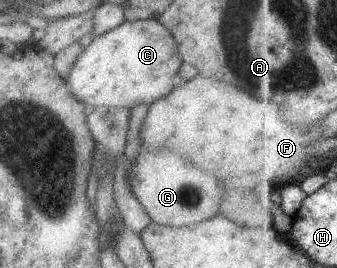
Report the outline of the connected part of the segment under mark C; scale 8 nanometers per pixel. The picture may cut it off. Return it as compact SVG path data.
M154 17L132 22L124 20L112 30L100 36L94 36L94 39L83 50L84 52L80 53L70 68L65 83L72 96L83 103L87 110L99 106L129 109L139 104L150 106L154 100L164 98L174 88L172 79L182 65L182 60L176 52L174 36Z

